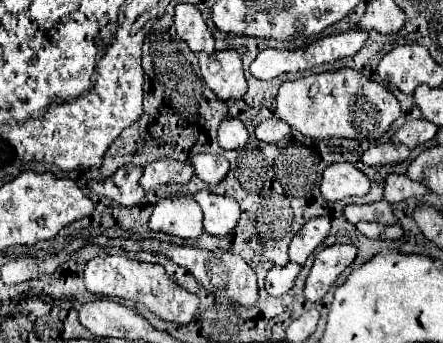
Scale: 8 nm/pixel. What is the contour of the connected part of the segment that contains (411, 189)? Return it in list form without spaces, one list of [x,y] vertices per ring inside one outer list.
[[[387,175],[385,181],[385,201],[389,203],[401,203],[409,197],[423,197],[425,195],[425,185],[417,185],[415,181],[409,181],[407,175]]]

